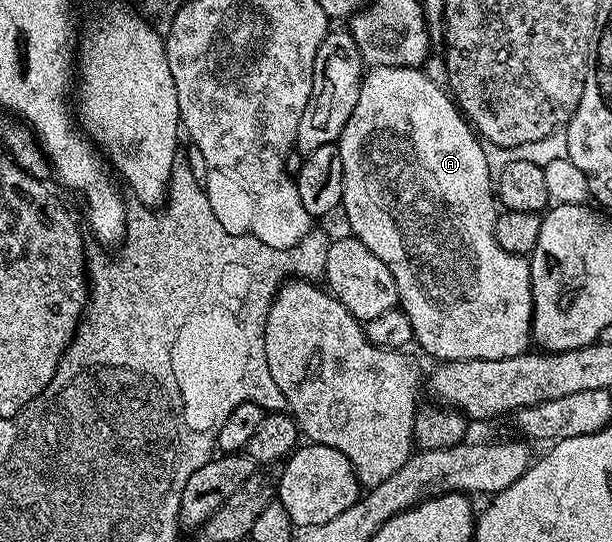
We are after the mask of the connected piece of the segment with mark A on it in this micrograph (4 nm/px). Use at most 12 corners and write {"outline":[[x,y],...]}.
{"outline":[[370,67],[336,143],[352,235],[416,347],[531,344],[486,149],[420,67]]}

